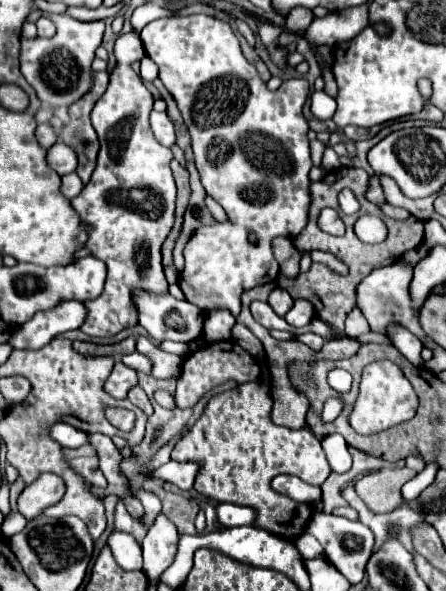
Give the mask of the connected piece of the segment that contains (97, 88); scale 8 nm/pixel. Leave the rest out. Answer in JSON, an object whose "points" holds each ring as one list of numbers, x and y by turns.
{"points":[[107,71,93,73,91,89,69,107,69,121,63,125,63,129,57,135,57,139,61,143,69,145,77,153,77,159,79,159,77,175,81,177,83,183,89,183,91,173,95,169,95,159,99,153,99,141,97,141,97,133,89,121,89,113,91,113,95,101,105,93,107,81,109,81]]}

